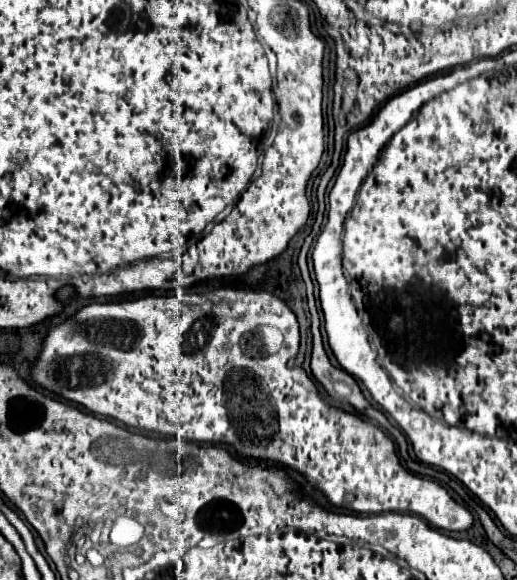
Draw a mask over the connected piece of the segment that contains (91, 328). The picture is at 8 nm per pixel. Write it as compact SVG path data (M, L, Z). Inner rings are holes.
M219 287L215 291L203 293L203 295L167 295L167 297L143 297L137 301L123 301L123 303L93 303L83 307L77 315L73 315L71 319L67 319L65 323L53 327L43 343L43 351L33 367L33 381L37 385L41 385L43 389L57 393L69 401L75 401L83 407L87 407L91 413L99 413L103 417L111 417L117 419L125 425L131 427L139 427L139 429L147 429L147 431L155 431L161 435L179 435L181 439L191 439L191 441L199 441L199 443L229 443L231 447L235 447L235 451L239 451L243 457L247 459L267 459L271 463L281 463L287 467L293 467L297 471L301 471L313 485L317 485L333 505L337 507L345 507L349 511L357 511L357 513L385 513L385 511L393 511L393 513L413 513L419 515L423 519L427 519L431 525L445 529L445 531L465 531L473 525L473 515L459 505L457 501L453 501L453 497L447 493L447 489L431 478L419 475L413 475L411 471L407 471L405 467L401 467L399 457L395 453L395 445L393 441L381 431L379 425L365 421L353 413L347 413L339 407L331 407L321 399L321 393L315 385L315 381L307 375L303 367L297 365L289 365L289 359L297 357L299 351L300 331L297 317L293 315L293 311L275 295L267 293L267 291L253 291L253 289L235 289L235 287ZM267 327L277 329L283 337L281 343L277 347L267 347L265 341L265 331Z

